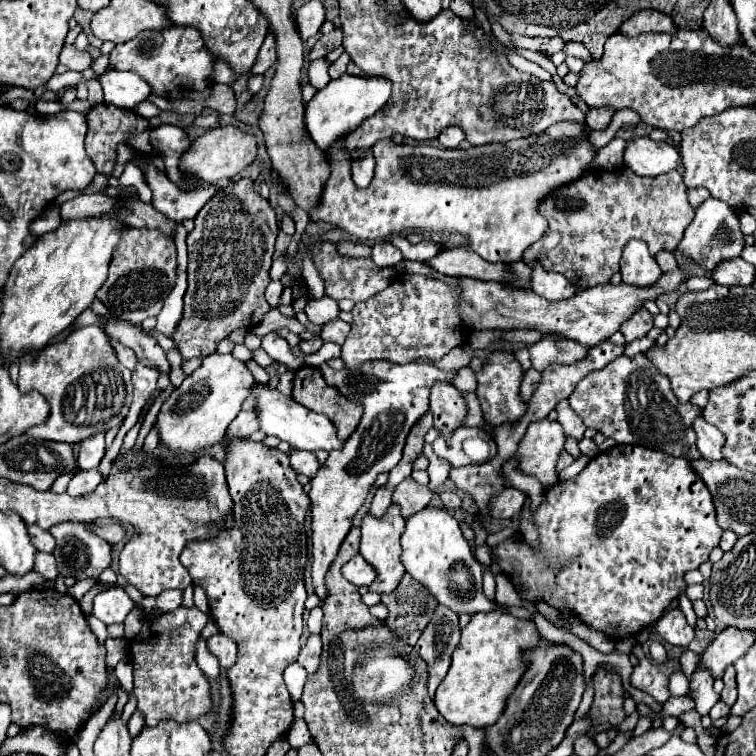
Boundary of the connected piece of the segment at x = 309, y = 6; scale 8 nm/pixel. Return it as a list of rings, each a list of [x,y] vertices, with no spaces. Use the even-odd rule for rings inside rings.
[[[309,1],[299,11],[295,11],[293,19],[295,19],[295,25],[299,29],[299,35],[303,37],[303,41],[307,41],[323,25],[323,21],[325,21],[325,7],[323,7],[321,1]]]

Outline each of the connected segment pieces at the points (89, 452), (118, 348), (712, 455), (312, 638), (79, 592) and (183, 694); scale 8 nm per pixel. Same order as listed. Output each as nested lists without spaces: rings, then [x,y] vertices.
[[[95,433],[93,437],[85,439],[83,445],[81,445],[81,451],[79,451],[79,469],[81,471],[87,471],[87,469],[93,469],[101,463],[105,455],[105,435],[103,433]]]
[[[111,339],[111,345],[113,345],[115,353],[117,353],[117,359],[119,359],[127,369],[135,371],[135,367],[137,367],[137,355],[133,353],[133,349],[129,349],[129,347],[121,345],[119,341],[113,341],[113,339]]]
[[[697,417],[693,421],[693,431],[697,435],[697,449],[705,459],[721,459],[721,447],[725,443],[725,437],[721,431],[717,431],[713,425],[709,425],[703,417]]]
[[[309,635],[307,643],[303,645],[297,663],[307,669],[307,673],[313,673],[319,665],[319,655],[321,655],[321,637],[319,635]]]
[[[84,579],[77,581],[74,586],[68,588],[67,593],[79,601],[96,583],[98,579]]]
[[[179,607],[171,613],[147,619],[141,633],[129,645],[133,663],[137,709],[145,715],[145,725],[157,725],[163,719],[195,721],[211,707],[209,683],[195,663],[195,641],[207,625],[207,615],[197,607]]]

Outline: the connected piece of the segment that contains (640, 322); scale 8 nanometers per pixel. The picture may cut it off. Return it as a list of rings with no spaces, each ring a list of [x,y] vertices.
[[[641,309],[641,313],[633,313],[633,317],[629,317],[629,321],[625,321],[625,325],[621,325],[621,333],[625,335],[627,341],[645,337],[645,333],[653,327],[653,317],[647,309]]]

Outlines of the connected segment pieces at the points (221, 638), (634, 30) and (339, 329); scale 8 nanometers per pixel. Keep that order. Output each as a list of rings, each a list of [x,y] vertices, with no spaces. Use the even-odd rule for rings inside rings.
[[[215,633],[207,639],[207,649],[217,657],[219,665],[223,669],[231,667],[235,663],[235,655],[237,655],[237,645],[233,641],[229,641],[229,637],[225,637],[223,633]]]
[[[643,9],[643,11],[637,11],[633,17],[629,17],[629,21],[623,21],[619,31],[625,37],[635,37],[639,33],[649,33],[649,31],[673,33],[675,29],[677,27],[669,15],[653,11],[653,9]]]
[[[335,319],[335,321],[323,325],[321,337],[323,337],[323,341],[333,341],[333,343],[343,345],[345,339],[347,339],[347,335],[349,335],[349,329],[351,329],[349,323],[345,323],[341,319]]]

